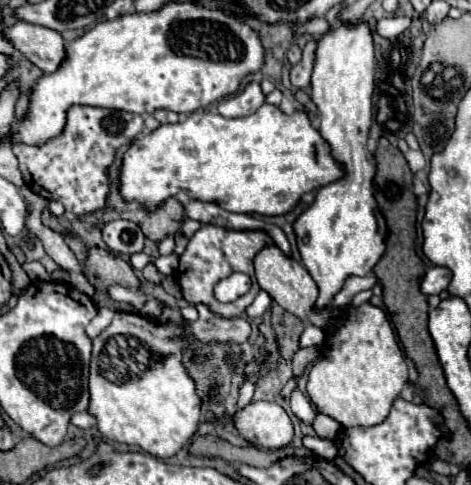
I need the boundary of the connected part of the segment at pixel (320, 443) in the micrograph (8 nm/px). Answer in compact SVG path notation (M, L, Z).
M304 437L304 447L308 447L314 455L326 459L326 461L334 461L336 457L340 457L338 447L334 445L334 441L330 439L322 439L322 437Z

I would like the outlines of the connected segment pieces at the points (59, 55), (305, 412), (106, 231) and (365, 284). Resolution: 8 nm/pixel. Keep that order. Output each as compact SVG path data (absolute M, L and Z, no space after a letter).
M16 21L10 29L6 27L6 37L26 59L38 65L44 73L54 73L66 59L64 37L54 29Z
M298 387L292 391L292 403L290 403L290 407L292 407L292 413L294 413L300 421L304 421L304 423L312 423L312 421L314 421L316 409L312 407L310 399L308 399Z
M116 219L104 225L102 229L104 243L114 251L122 255L132 255L144 249L144 233L142 229L126 219Z
M370 273L370 275L366 275L366 277L350 275L350 277L346 279L344 287L340 289L340 293L334 297L334 301L332 301L332 303L334 303L334 305L338 305L338 307L348 305L348 303L352 301L352 297L354 297L358 291L362 291L362 289L372 289L376 283L378 283L378 279L376 279L376 275L374 275L374 273Z

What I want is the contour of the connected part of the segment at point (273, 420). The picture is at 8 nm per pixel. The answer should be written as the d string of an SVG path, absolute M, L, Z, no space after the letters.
M252 401L234 415L240 435L254 447L282 449L294 439L294 427L288 413L272 401Z

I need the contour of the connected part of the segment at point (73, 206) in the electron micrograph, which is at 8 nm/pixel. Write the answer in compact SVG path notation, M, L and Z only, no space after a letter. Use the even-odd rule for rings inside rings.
M72 105L66 115L66 127L60 135L42 145L14 143L12 151L20 161L26 185L36 195L60 201L66 211L76 217L88 217L106 207L106 197L110 193L108 167L114 163L118 149L132 143L140 135L144 119L138 113L88 105Z

